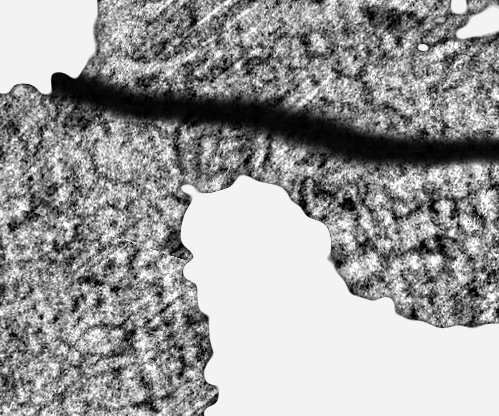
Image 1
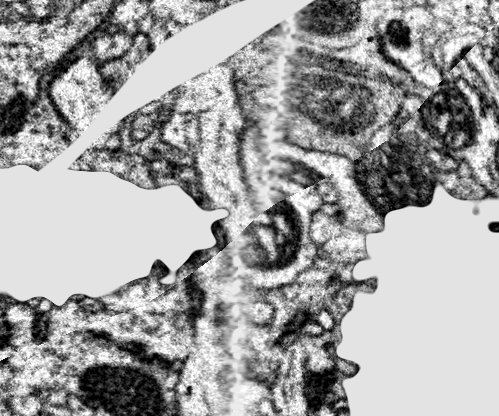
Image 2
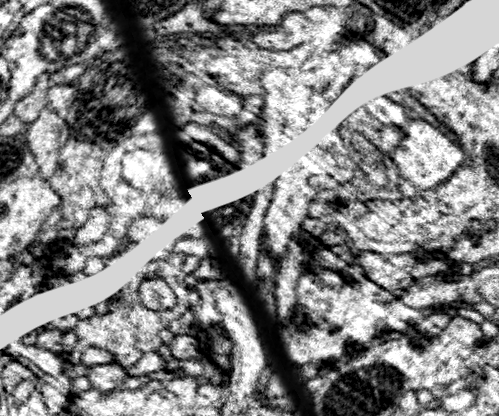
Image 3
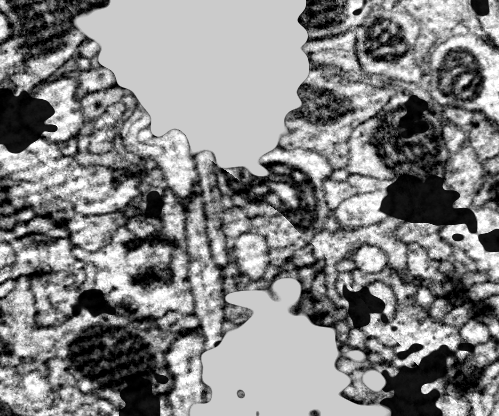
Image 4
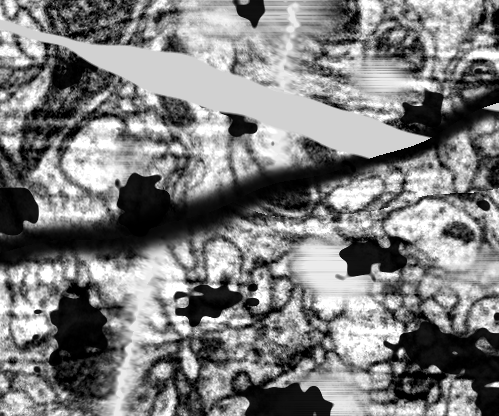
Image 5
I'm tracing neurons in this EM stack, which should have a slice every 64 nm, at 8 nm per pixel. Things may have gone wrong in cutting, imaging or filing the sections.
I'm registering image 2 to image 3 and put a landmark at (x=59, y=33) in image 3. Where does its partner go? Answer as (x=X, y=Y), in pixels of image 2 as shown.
(x=449, y=112)

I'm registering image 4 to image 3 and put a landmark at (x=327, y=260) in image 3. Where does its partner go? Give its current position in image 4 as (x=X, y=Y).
(x=143, y=226)

